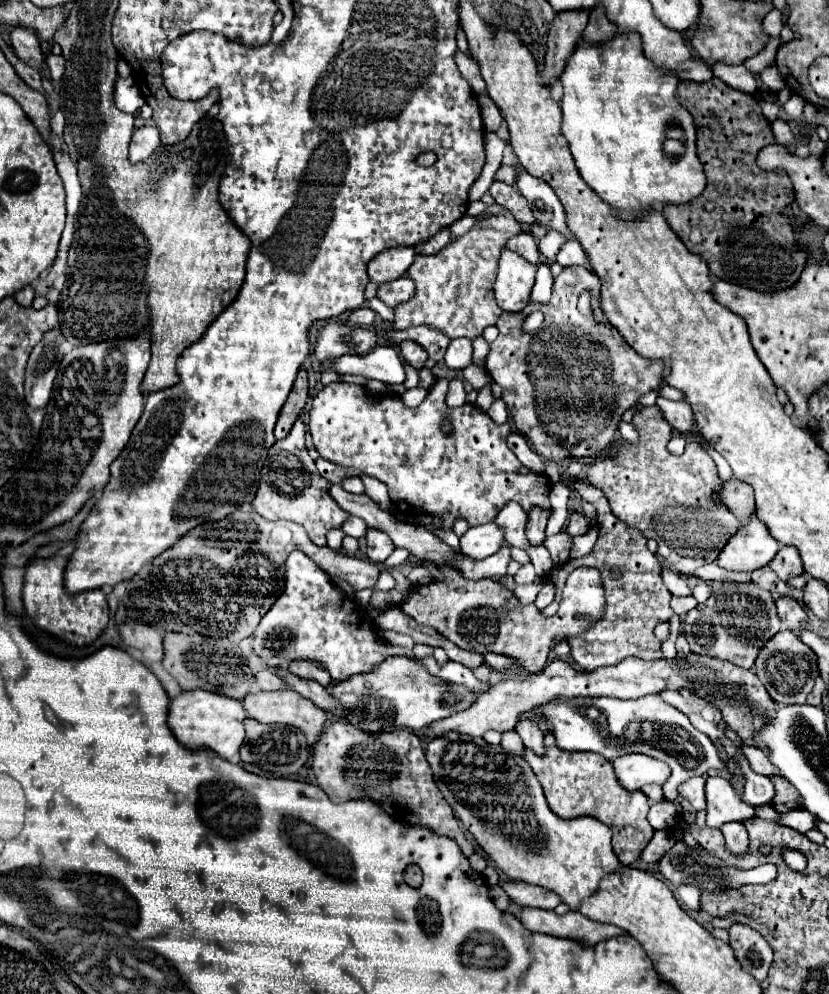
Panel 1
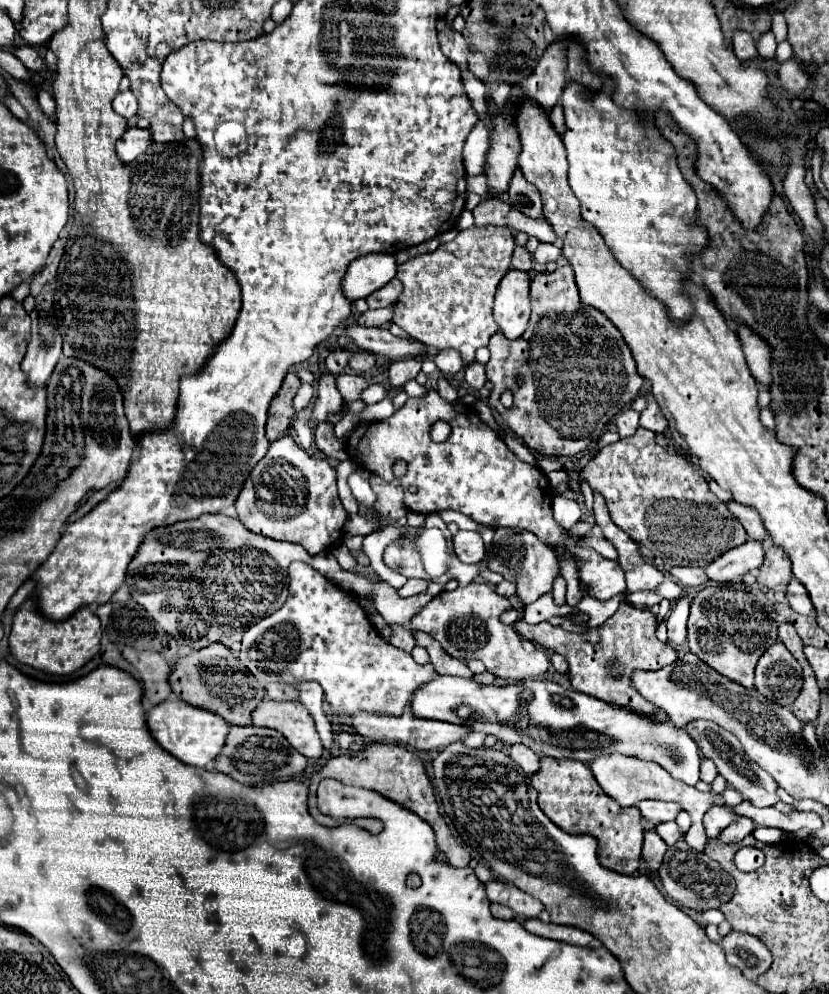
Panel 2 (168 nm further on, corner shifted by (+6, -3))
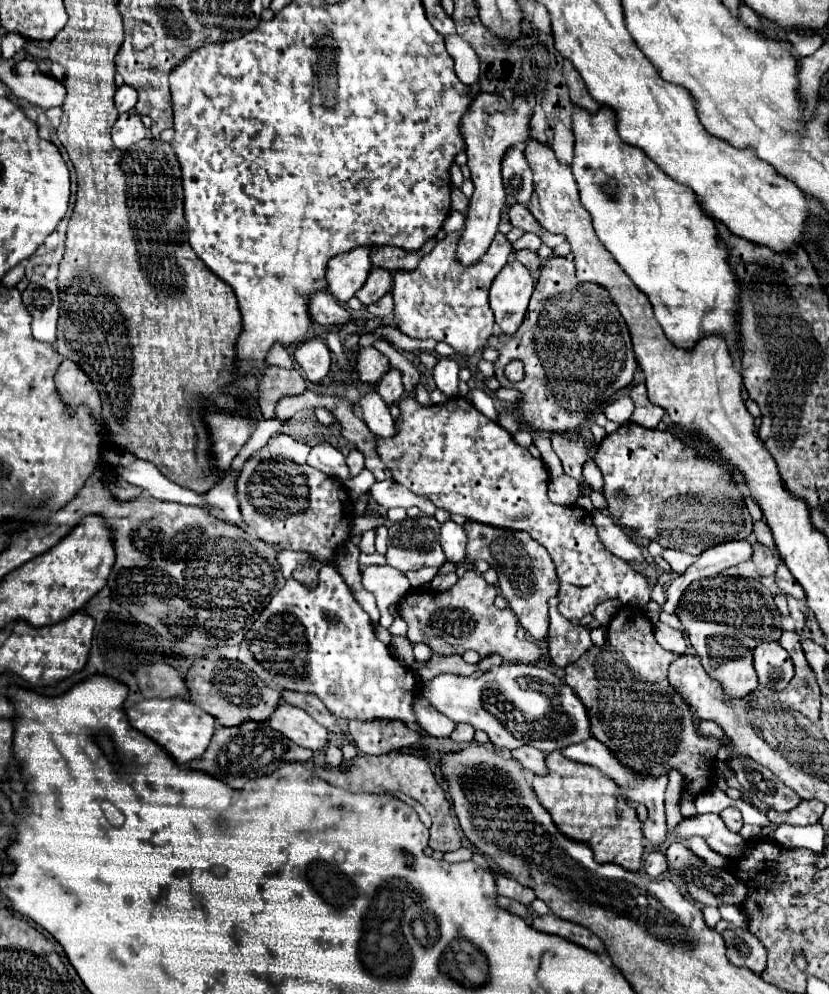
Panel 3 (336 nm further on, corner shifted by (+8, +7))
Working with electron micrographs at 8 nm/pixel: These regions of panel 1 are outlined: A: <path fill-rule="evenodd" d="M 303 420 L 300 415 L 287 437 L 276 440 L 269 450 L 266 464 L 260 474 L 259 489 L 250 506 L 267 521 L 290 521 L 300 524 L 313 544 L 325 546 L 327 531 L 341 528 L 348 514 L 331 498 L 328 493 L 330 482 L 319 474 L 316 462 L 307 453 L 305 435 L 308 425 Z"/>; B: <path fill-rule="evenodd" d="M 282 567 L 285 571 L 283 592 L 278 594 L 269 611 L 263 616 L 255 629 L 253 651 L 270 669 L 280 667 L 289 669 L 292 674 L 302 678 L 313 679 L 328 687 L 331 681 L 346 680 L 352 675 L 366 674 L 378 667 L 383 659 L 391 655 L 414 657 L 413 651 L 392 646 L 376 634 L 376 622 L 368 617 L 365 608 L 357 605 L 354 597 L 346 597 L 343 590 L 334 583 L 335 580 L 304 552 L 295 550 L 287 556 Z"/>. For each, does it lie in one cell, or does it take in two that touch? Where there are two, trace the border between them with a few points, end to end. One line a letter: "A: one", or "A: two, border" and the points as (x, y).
A: one
B: two, border (288, 668), (295, 659), (318, 662), (326, 669), (332, 680)

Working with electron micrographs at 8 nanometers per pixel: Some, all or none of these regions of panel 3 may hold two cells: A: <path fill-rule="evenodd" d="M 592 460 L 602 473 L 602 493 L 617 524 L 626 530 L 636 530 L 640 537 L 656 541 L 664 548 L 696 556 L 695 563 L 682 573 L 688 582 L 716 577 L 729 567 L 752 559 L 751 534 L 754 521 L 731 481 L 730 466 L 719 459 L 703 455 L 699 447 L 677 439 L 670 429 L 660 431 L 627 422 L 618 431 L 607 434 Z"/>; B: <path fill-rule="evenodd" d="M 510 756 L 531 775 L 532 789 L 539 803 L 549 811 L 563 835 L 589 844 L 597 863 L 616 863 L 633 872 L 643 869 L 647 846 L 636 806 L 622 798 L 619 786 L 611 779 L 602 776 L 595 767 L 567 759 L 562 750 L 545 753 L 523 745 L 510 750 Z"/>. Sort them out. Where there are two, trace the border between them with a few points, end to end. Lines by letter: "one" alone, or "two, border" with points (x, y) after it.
A: two, border (750, 539), (728, 540), (709, 547), (696, 556)
B: two, border (546, 753), (544, 760), (547, 771), (544, 774), (531, 775)

